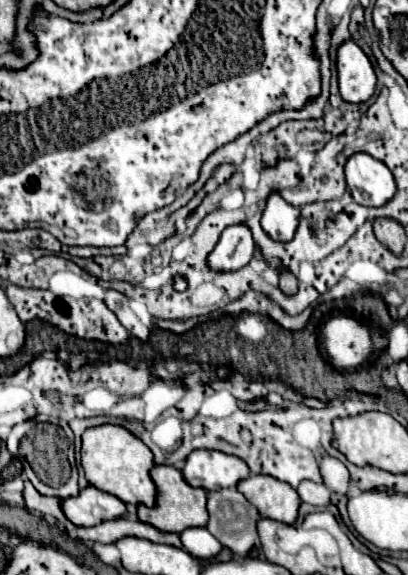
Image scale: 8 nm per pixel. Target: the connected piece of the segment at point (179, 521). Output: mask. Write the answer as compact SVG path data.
M154 466L150 470L152 482L158 488L158 498L152 508L138 506L138 520L146 522L162 532L174 532L180 534L186 528L194 526L206 526L208 524L208 510L206 510L206 492L202 488L192 488L186 480L182 470L174 466Z

